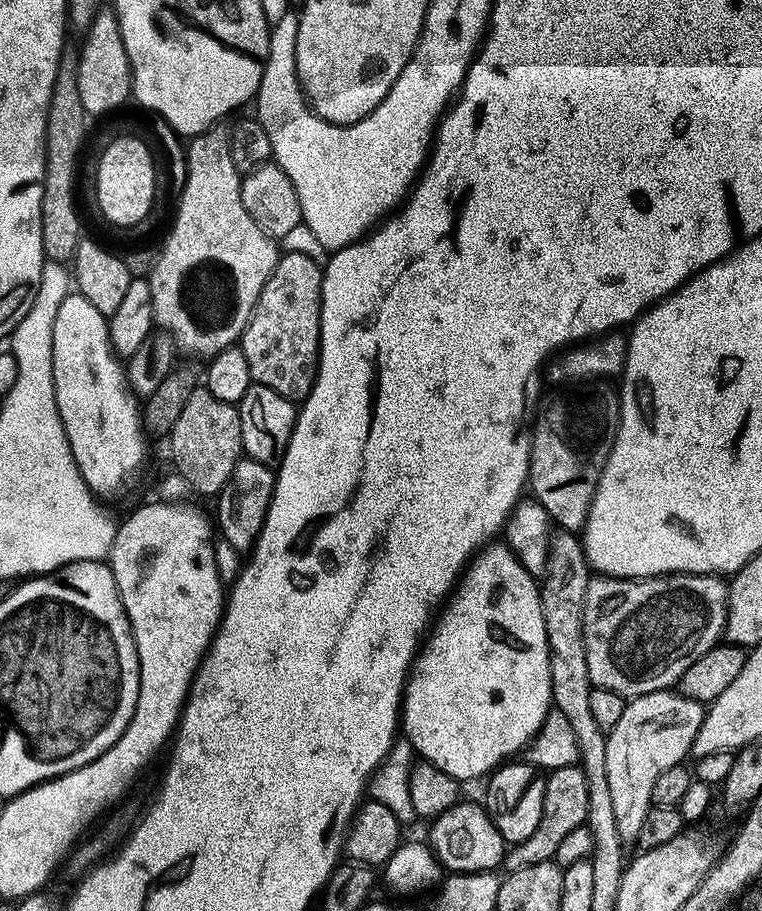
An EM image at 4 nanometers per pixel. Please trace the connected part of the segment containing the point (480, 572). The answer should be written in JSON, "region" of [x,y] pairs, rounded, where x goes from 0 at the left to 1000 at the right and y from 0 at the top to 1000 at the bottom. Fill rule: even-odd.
{"region":[[[660,595],[636,597],[614,617],[596,649],[589,653],[580,671],[571,677],[570,688],[560,695],[554,710],[542,728],[541,737],[530,752],[530,767],[528,769],[528,804],[533,807],[534,816],[539,817],[542,827],[551,834],[563,834],[575,845],[585,845],[597,856],[613,858],[639,853],[642,849],[657,839],[671,835],[672,830],[693,820],[702,810],[714,789],[719,787],[726,776],[722,742],[722,718],[719,717],[715,679],[711,678],[711,661],[709,660],[710,642],[705,633],[697,632],[680,617],[680,613]]]}

